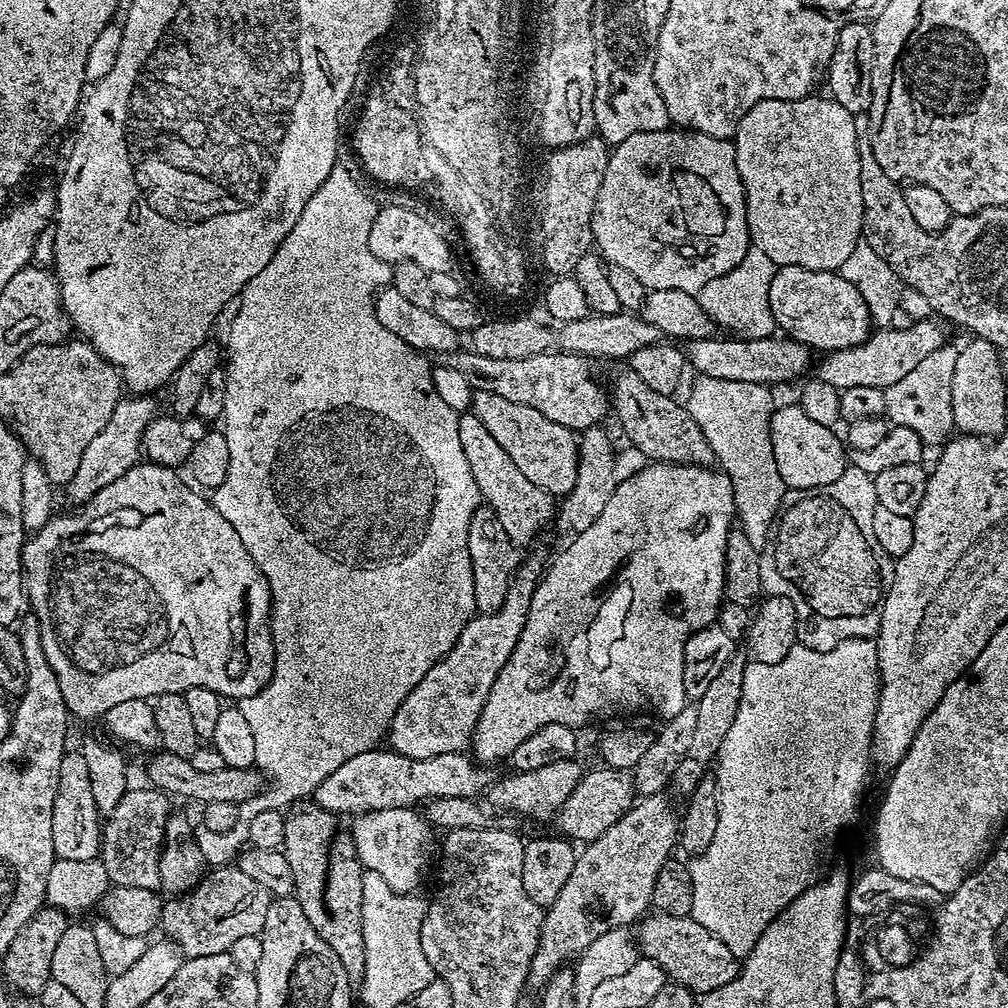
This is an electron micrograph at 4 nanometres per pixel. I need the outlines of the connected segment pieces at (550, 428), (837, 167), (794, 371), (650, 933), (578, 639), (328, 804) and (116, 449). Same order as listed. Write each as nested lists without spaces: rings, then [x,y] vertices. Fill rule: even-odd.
[[[473,391],[471,411],[490,430],[494,442],[510,454],[514,466],[534,482],[542,490],[546,490],[553,498],[563,498],[570,490],[574,490],[574,478],[578,478],[578,458],[580,445],[575,431],[558,422],[546,418],[533,406],[510,402],[501,395]]]
[[[809,94],[801,100],[763,100],[750,106],[750,110],[746,110],[746,114],[738,122],[738,130],[734,137],[736,165],[744,187],[746,222],[748,223],[748,239],[751,247],[762,250],[762,254],[766,254],[766,258],[770,258],[778,266],[781,264],[806,266],[806,270],[834,272],[842,268],[856,244],[862,240],[864,207],[862,206],[862,182],[860,181],[860,155],[858,154],[856,131],[854,130],[856,116],[850,110],[838,106],[838,102],[834,102],[827,95],[816,95]]]
[[[778,334],[749,338],[718,338],[711,336],[706,339],[694,339],[685,343],[685,359],[689,367],[699,375],[722,378],[728,381],[750,382],[764,387],[777,386],[796,378],[801,379],[809,364],[811,349],[792,337]]]
[[[665,912],[648,914],[639,921],[638,948],[643,959],[658,962],[669,981],[686,986],[693,994],[713,992],[726,982],[734,982],[740,973],[741,961],[706,926],[702,926],[691,916],[671,916]]]
[[[649,463],[638,474],[617,483],[614,494],[610,494],[610,502],[598,514],[594,526],[575,533],[572,541],[557,554],[552,556],[540,585],[534,590],[530,602],[530,614],[526,618],[526,626],[522,626],[522,634],[518,638],[518,646],[514,646],[514,654],[502,666],[490,694],[486,698],[486,706],[478,718],[476,734],[472,738],[471,747],[476,748],[474,756],[477,761],[500,760],[511,757],[513,750],[521,742],[526,742],[534,730],[551,724],[565,724],[579,729],[580,724],[588,724],[599,716],[616,716],[619,712],[653,712],[661,716],[661,721],[668,721],[686,706],[684,687],[682,686],[682,666],[686,642],[698,630],[709,628],[717,623],[720,606],[725,599],[725,560],[727,558],[728,535],[734,528],[736,503],[732,493],[732,480],[727,472],[717,470],[703,464],[665,464]]]
[[[375,748],[370,751],[363,751],[362,754],[354,755],[349,761],[342,762],[342,765],[338,766],[333,774],[328,775],[316,787],[312,795],[313,803],[327,812],[335,813],[337,816],[343,816],[348,812],[359,814],[380,809],[413,808],[427,800],[438,797],[470,797],[475,799],[494,780],[494,775],[492,776],[491,772],[486,769],[489,767],[478,763],[471,755],[464,752],[440,754],[428,759],[416,759],[400,755],[391,748],[382,749]]]
[[[128,394],[114,406],[114,414],[110,414],[110,422],[102,426],[102,434],[98,434],[86,446],[78,471],[66,486],[68,500],[72,506],[88,506],[99,492],[106,490],[110,482],[118,482],[126,470],[141,463],[143,449],[143,435],[153,419],[158,415],[153,397],[148,394]],[[84,504],[84,505],[80,505]]]

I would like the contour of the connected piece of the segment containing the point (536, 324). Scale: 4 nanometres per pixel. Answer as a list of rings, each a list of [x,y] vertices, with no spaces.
[[[621,310],[614,315],[589,314],[585,319],[576,322],[546,325],[534,318],[502,318],[484,321],[469,333],[471,351],[490,358],[518,359],[540,353],[570,353],[587,358],[630,358],[635,350],[643,346],[659,343],[662,335],[656,326],[646,322],[637,313]]]

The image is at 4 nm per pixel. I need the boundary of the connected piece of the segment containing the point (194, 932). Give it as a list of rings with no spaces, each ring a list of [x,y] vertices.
[[[216,866],[191,891],[173,895],[171,899],[172,901],[168,900],[163,905],[163,927],[168,927],[167,935],[181,953],[191,958],[223,952],[231,953],[238,938],[259,936],[266,926],[266,910],[270,910],[274,897],[268,893],[266,886],[254,882],[254,878],[250,878],[249,875],[242,874],[239,866]]]

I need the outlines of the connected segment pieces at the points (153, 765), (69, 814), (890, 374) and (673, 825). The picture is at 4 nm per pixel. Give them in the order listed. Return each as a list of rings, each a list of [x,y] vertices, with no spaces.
[[[163,750],[157,751],[148,760],[148,780],[147,783],[153,788],[158,788],[168,796],[177,798],[181,796],[184,800],[197,800],[200,806],[209,804],[210,802],[234,802],[240,805],[250,798],[254,798],[259,792],[264,791],[266,787],[266,780],[263,775],[255,767],[251,768],[230,768],[225,767],[222,770],[208,772],[202,774],[202,770],[194,770],[191,759],[187,756],[175,756],[172,752]]]
[[[79,750],[65,751],[52,815],[52,837],[57,857],[81,862],[97,859],[101,855],[101,833],[102,813],[95,806],[90,766]]]
[[[939,319],[914,320],[905,323],[905,328],[897,326],[881,327],[873,331],[863,344],[853,348],[827,353],[821,360],[816,372],[816,378],[834,386],[840,391],[850,389],[852,386],[878,386],[886,389],[900,381],[922,358],[934,354],[934,350],[945,347],[945,325]]]
[[[664,792],[653,796],[640,796],[633,803],[632,809],[618,822],[614,822],[614,826],[610,826],[606,834],[591,841],[585,847],[588,849],[577,855],[574,870],[570,870],[570,878],[566,878],[566,886],[562,886],[562,894],[558,894],[558,898],[554,898],[554,902],[547,905],[544,913],[538,950],[534,962],[530,964],[528,975],[528,984],[531,987],[536,987],[536,990],[543,989],[548,979],[557,970],[579,958],[586,946],[594,942],[594,938],[602,938],[602,934],[615,928],[635,925],[652,908],[654,882],[658,879],[658,870],[662,870],[662,866],[667,864],[673,855],[672,847],[677,847],[682,823],[678,808],[676,812],[675,806],[666,797]]]

